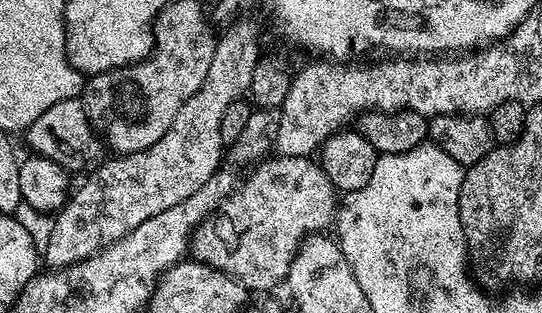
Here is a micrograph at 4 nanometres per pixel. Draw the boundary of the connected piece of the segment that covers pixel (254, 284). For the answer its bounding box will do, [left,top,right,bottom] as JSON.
[190,154,338,293]

